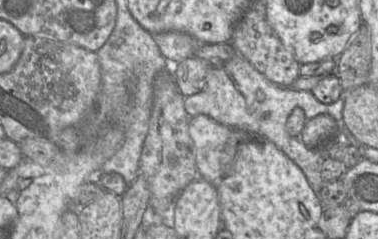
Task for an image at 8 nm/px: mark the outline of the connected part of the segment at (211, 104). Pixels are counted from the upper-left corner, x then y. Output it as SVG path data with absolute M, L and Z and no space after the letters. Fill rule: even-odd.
M237 53L222 66L213 66L210 69L204 88L194 95L184 97L184 108L191 117L206 115L222 125L245 130L271 141L303 171L313 191L320 198L320 191L325 184L321 176L326 159L323 151L308 148L300 137L290 136L285 125L291 112L295 108L301 108L307 120L321 114L330 115L337 122L339 132L342 132L345 98L346 92L343 90L337 101L323 104L310 91L281 87L268 80Z

